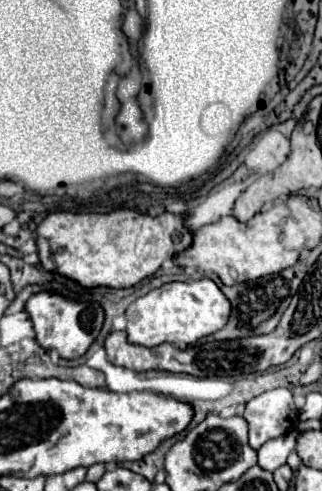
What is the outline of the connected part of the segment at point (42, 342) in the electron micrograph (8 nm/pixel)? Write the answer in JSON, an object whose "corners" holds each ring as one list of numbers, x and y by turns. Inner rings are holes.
{"corners":[[36,293,30,297,30,301,26,303,24,311,28,313,34,331,36,331,36,343,40,347,44,347,46,351,58,351,58,355,62,359,78,359,82,357,88,347,94,343,96,335,102,329,104,323,104,311,100,305,90,305,90,303,76,303,72,299,66,299,62,295,54,295,54,293]]}

